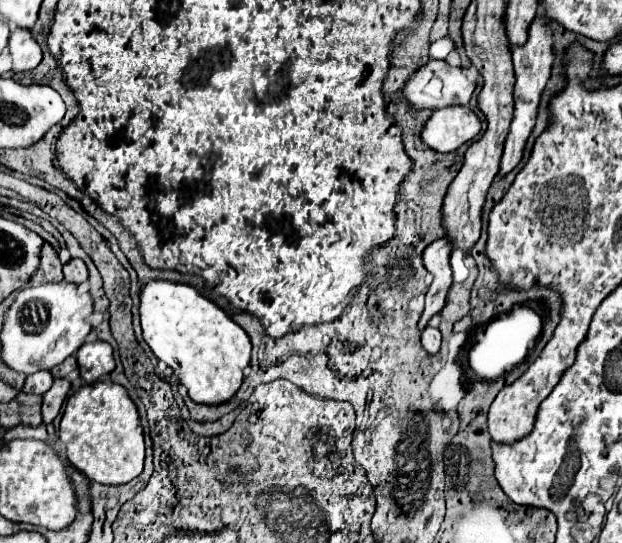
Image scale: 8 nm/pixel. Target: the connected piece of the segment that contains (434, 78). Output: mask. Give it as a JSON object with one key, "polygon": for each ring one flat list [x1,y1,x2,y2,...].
{"polygon":[[429,60,409,76,409,80,401,88,401,94,415,110,439,110,457,104,467,106,473,90,475,90,475,82,471,82,465,76,463,68,453,68,445,60]]}

